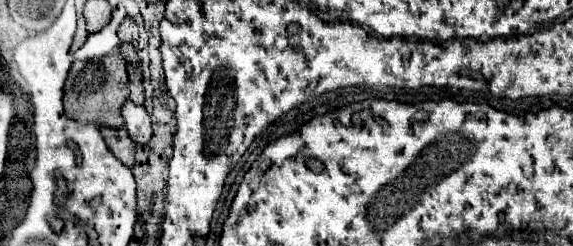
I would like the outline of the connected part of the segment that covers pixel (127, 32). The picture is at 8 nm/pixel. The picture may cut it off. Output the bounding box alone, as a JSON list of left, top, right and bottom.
[119,18,139,42]

